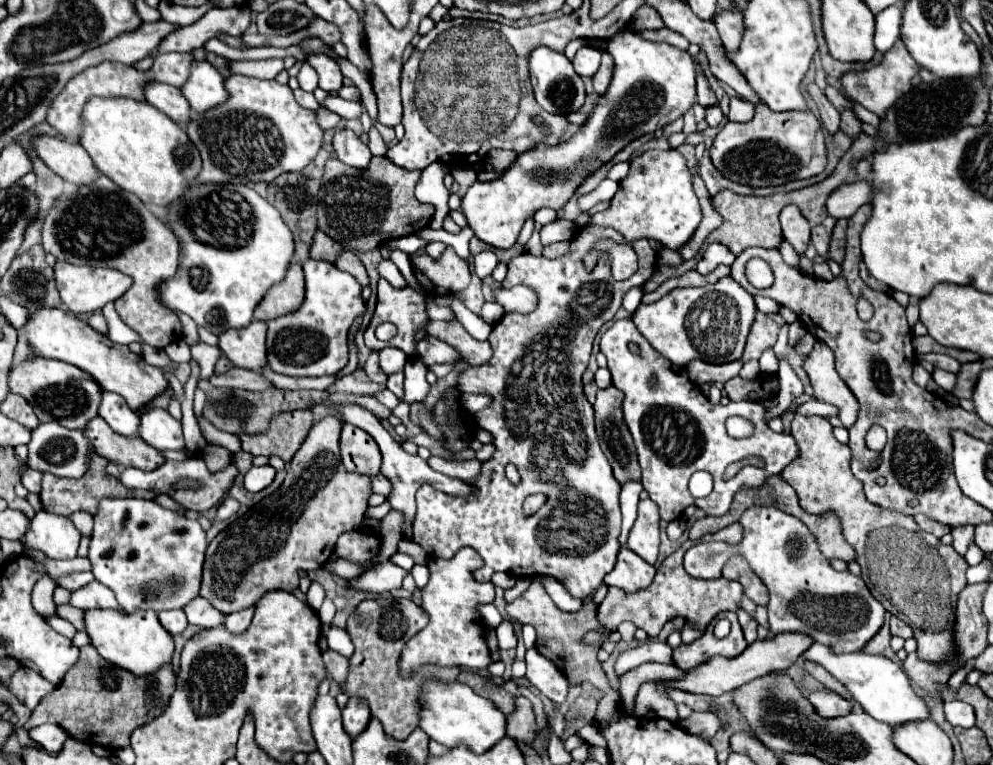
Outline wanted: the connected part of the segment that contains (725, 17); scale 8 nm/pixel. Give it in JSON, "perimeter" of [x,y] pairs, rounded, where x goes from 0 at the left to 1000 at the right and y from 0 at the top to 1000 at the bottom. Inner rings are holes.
{"perimeter":[[[731,12],[721,17],[719,33],[723,38],[723,46],[733,67],[743,64],[743,56],[747,54],[747,17],[741,12]]]}

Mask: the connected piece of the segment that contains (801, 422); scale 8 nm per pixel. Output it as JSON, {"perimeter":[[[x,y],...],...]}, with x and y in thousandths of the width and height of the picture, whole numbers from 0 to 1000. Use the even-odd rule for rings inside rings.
{"perimeter":[[[802,540],[796,566],[804,574],[808,595],[788,616],[788,626],[802,642],[806,663],[820,673],[840,671],[846,678],[848,699],[862,720],[862,736],[868,741],[872,767],[898,804],[902,793],[904,809],[918,820],[926,861],[939,867],[959,861],[963,783],[973,765],[973,731],[959,712],[951,712],[945,702],[926,694],[920,676],[876,658],[868,631],[856,616],[856,587],[840,574],[838,556],[830,545]]]}

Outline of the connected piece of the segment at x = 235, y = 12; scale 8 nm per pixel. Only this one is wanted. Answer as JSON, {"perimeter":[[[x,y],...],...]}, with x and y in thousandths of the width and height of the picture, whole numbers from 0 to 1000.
{"perimeter":[[[216,9],[211,12],[203,25],[199,25],[193,33],[181,35],[179,41],[171,43],[157,64],[157,69],[169,69],[169,67],[195,67],[203,64],[207,54],[220,48],[220,46],[232,46],[242,48],[250,33],[252,33],[252,12],[250,9]]]}

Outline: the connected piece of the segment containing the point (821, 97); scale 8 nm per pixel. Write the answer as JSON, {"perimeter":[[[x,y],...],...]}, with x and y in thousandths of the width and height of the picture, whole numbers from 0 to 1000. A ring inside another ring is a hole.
{"perimeter":[[[814,111],[814,122],[820,129],[820,135],[826,142],[826,156],[828,156],[828,166],[836,174],[842,176],[844,174],[844,161],[846,161],[846,148],[838,140],[838,135],[832,129],[832,124],[824,116],[824,111]]]}

